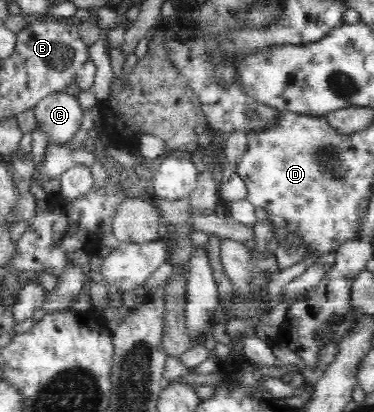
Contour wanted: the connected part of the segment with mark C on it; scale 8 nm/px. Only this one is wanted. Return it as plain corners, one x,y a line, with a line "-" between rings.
58,91
41,99
32,108
37,127
48,137
50,143
66,143
78,133
83,121
83,109
77,96

